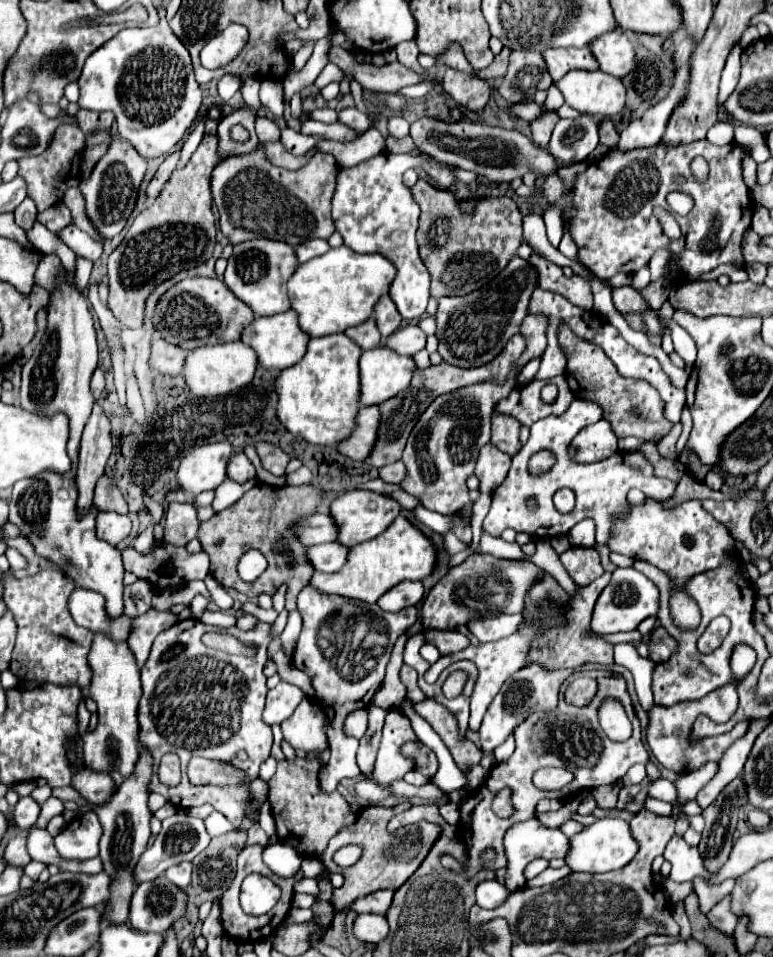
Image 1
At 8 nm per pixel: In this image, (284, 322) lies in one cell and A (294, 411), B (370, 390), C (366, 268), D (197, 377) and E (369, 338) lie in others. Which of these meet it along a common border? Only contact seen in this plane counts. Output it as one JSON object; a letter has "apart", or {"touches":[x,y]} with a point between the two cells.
{"A":{"touches":[298,360]},"B":"apart","C":{"touches":[298,324]},"D":{"touches":[252,349]},"E":"apart"}

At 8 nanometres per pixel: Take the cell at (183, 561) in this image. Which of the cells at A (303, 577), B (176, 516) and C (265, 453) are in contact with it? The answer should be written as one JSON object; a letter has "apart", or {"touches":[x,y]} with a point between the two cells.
{"A":{"touches":[209,559]},"B":{"touches":[173,543]},"C":"apart"}

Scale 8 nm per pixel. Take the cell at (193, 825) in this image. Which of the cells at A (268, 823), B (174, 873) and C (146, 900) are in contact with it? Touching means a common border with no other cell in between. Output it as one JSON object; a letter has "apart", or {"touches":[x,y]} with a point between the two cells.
{"A":"apart","B":{"touches":[177,864]},"C":{"touches":[150,880]}}

